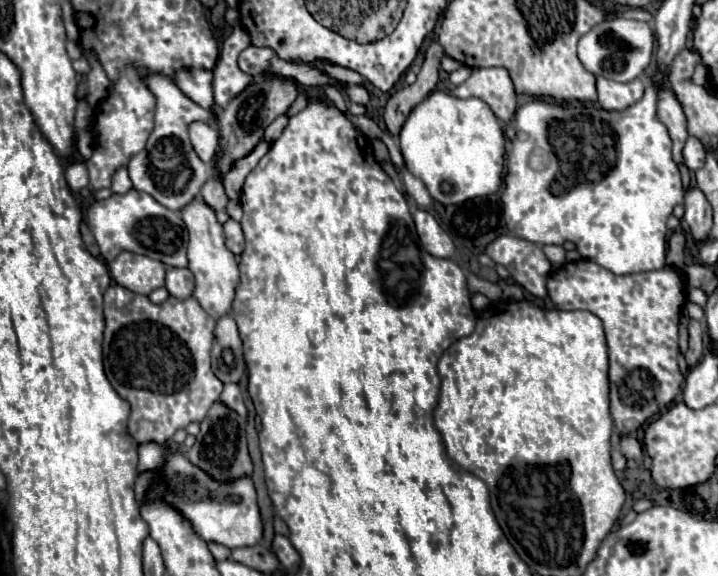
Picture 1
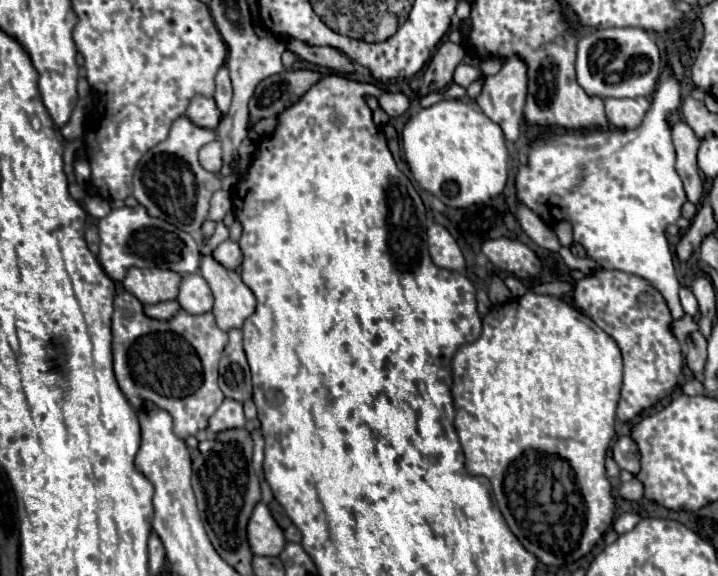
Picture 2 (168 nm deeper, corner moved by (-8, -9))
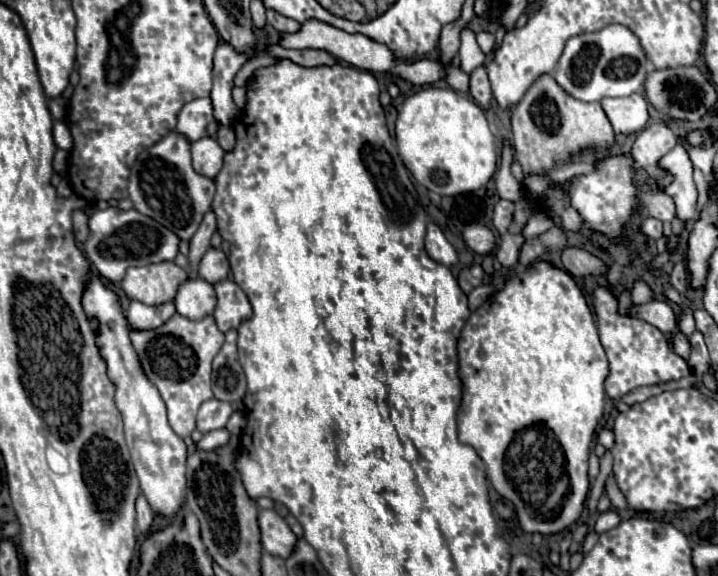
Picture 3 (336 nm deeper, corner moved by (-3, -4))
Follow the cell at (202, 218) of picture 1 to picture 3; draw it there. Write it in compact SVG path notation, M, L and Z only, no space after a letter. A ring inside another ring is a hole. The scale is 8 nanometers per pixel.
M223 279L213 285L217 293L217 307L213 311L213 317L217 321L219 331L229 331L231 327L239 327L239 323L247 317L251 317L251 303L245 295L245 291L231 279Z

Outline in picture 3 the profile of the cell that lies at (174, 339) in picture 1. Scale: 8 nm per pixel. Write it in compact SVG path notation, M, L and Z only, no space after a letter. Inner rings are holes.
M175 313L167 323L157 329L129 329L133 349L139 357L139 363L147 375L147 379L159 389L167 413L169 425L179 437L187 437L195 429L195 415L203 401L213 397L211 391L211 361L219 353L225 337L217 329L215 319L211 315L191 321L179 313Z

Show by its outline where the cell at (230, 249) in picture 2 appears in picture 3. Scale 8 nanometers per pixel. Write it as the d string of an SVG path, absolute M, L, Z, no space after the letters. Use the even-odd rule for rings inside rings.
M209 247L199 263L199 275L209 283L217 283L229 275L229 261L221 249Z

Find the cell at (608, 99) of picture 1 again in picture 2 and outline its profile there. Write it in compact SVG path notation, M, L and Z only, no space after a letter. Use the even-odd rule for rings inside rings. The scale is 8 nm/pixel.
M606 98L604 104L608 122L624 130L638 128L650 108L650 102L646 98Z

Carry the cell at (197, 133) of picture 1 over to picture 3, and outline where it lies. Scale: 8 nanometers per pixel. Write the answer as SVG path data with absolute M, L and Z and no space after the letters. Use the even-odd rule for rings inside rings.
M203 137L191 143L191 155L195 171L207 177L215 177L223 167L225 151L219 147L219 143L213 137Z

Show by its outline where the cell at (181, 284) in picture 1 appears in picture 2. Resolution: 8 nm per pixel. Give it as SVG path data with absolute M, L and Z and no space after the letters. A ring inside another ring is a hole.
M190 274L182 278L180 294L176 298L188 314L204 314L210 312L214 306L214 296L208 282L200 274Z

